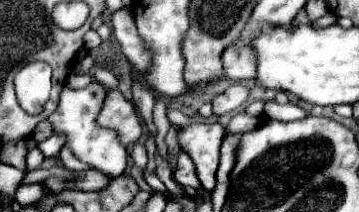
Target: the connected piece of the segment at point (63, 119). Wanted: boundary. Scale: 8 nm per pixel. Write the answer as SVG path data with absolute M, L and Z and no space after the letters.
M93 81L85 89L65 87L61 91L59 107L49 119L51 119L53 127L55 127L55 133L67 135L67 147L71 147L73 153L83 163L87 163L89 167L105 173L107 177L119 177L119 175L123 175L123 171L127 167L127 149L119 147L119 139L115 139L115 135L95 127L95 115L101 111L101 103L103 103L105 95L107 95L105 87L101 83L97 83L97 81Z

